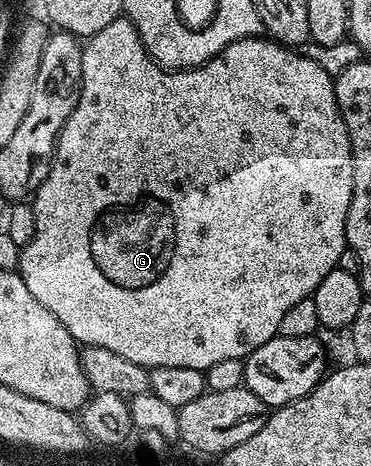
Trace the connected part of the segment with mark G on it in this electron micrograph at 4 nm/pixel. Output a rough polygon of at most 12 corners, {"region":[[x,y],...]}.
{"region":[[85,41],[16,271],[205,370],[348,248],[334,77]]}

